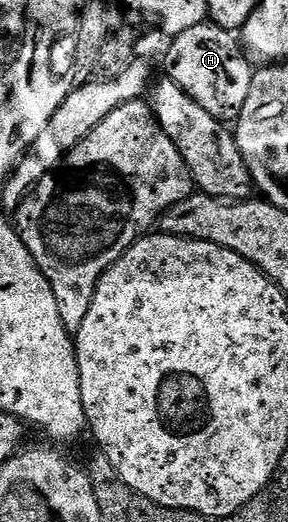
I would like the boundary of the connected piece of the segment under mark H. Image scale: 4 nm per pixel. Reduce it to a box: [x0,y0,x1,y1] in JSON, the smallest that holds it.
[164,22,255,122]

